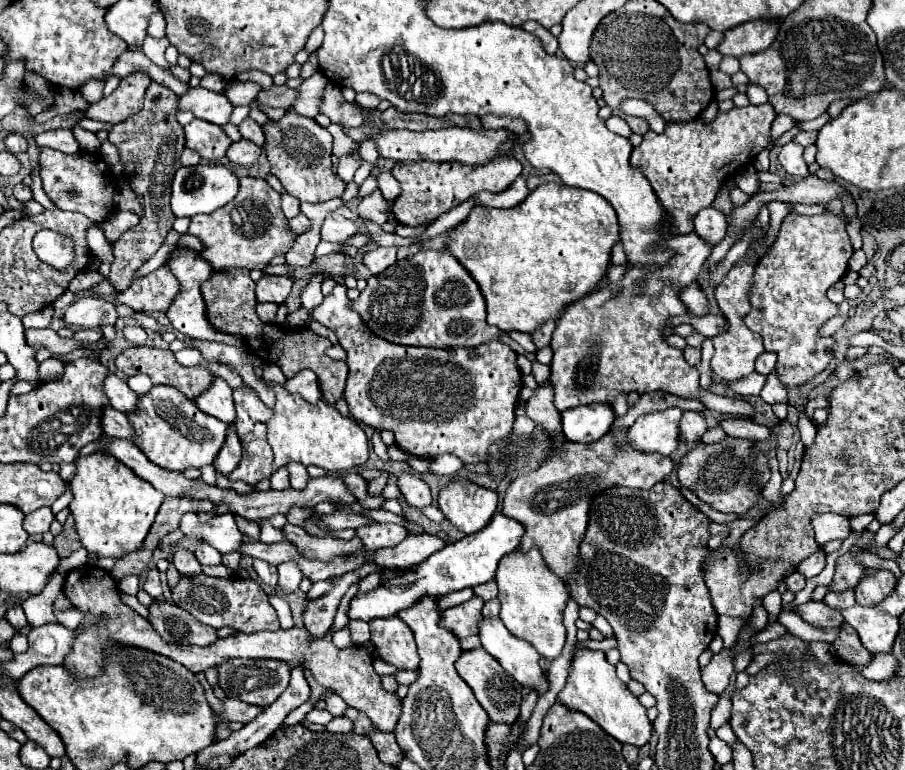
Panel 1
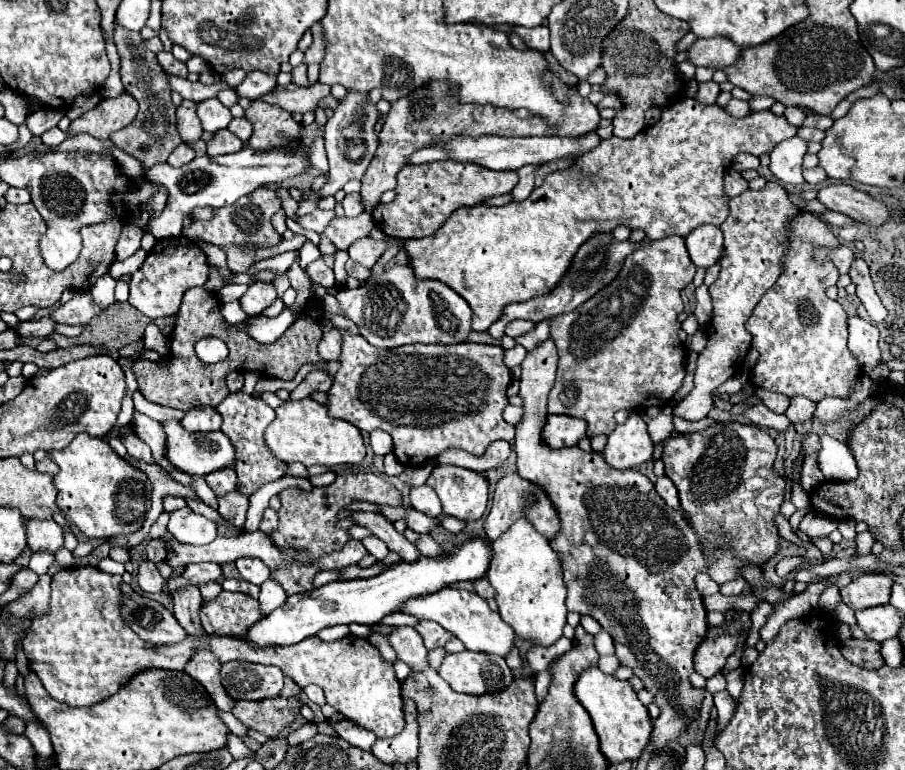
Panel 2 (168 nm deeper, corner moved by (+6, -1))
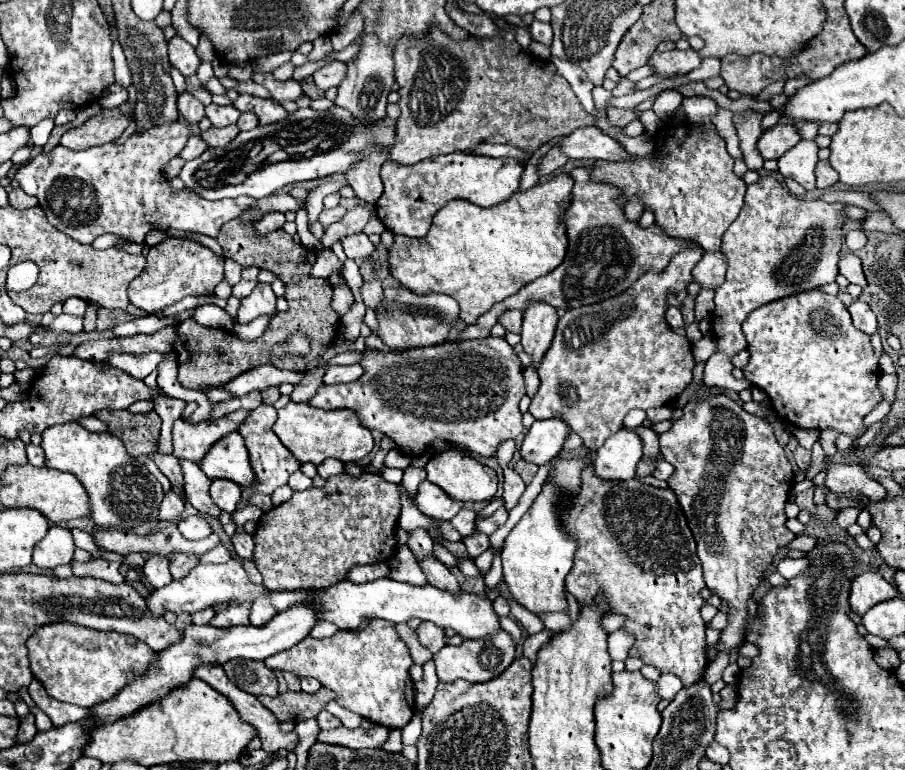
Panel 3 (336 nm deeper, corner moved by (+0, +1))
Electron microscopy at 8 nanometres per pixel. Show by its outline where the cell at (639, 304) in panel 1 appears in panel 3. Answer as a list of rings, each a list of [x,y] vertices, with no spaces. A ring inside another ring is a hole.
[[[700,246],[688,248],[676,254],[664,272],[650,272],[640,276],[640,280],[632,284],[632,288],[628,288],[624,294],[592,306],[566,310],[566,314],[558,320],[550,348],[546,350],[542,362],[536,366],[536,372],[540,376],[540,388],[532,398],[530,414],[536,420],[564,420],[570,426],[570,430],[584,440],[584,446],[596,452],[614,432],[622,428],[622,420],[628,414],[628,410],[648,410],[672,404],[672,400],[676,400],[692,382],[694,358],[688,338],[674,334],[664,318],[664,312],[668,308],[666,296],[670,290],[678,292],[692,282],[690,272],[702,258],[702,254],[704,250]]]

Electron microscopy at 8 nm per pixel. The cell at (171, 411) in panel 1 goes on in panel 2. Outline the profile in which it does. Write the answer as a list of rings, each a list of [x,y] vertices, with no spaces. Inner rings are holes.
[[[166,420],[162,422],[162,428],[166,432],[166,460],[186,474],[200,474],[206,476],[214,470],[234,466],[234,446],[230,444],[228,436],[224,432],[188,432],[184,430],[180,420]]]

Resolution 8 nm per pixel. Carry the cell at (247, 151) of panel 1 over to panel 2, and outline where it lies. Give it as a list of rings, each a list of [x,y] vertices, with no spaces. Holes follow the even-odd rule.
[[[218,130],[214,140],[208,142],[208,154],[210,156],[222,156],[222,154],[232,154],[232,152],[240,152],[244,148],[244,144],[230,134],[230,130]]]

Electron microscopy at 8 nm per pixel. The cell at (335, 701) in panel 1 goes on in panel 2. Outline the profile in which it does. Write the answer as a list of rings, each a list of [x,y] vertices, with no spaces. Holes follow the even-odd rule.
[[[314,684],[306,686],[306,688],[304,688],[304,694],[306,694],[306,698],[308,698],[310,702],[314,702],[314,704],[318,704],[318,706],[324,706],[324,704],[326,704],[324,690],[318,688],[318,686],[314,686]]]

